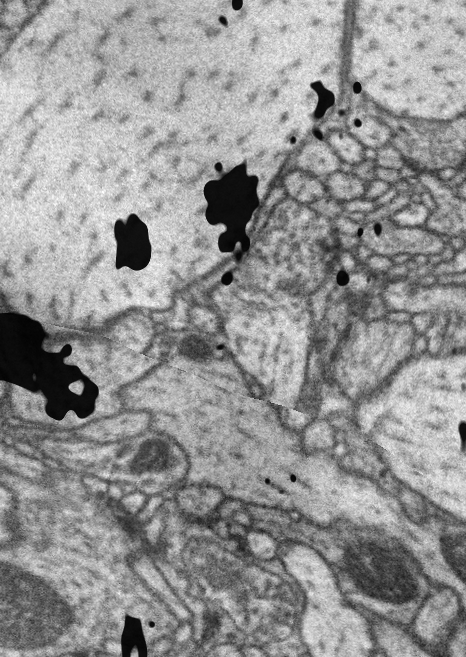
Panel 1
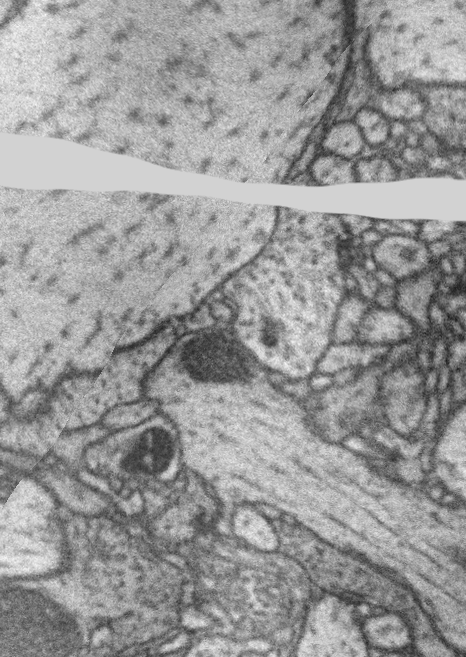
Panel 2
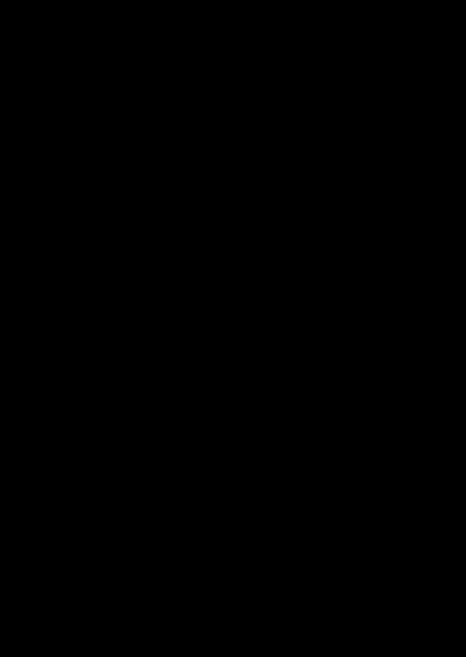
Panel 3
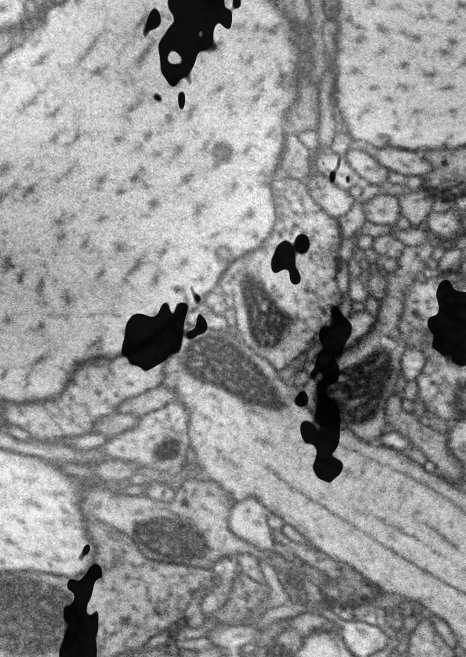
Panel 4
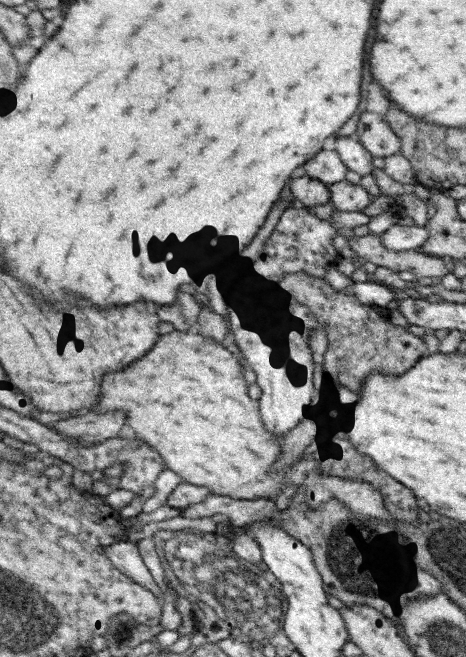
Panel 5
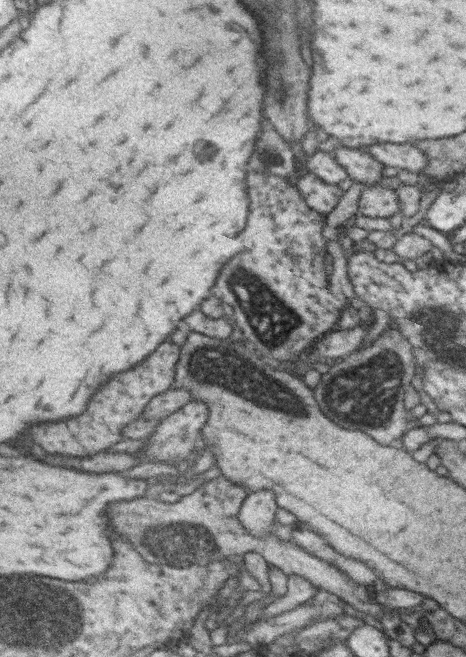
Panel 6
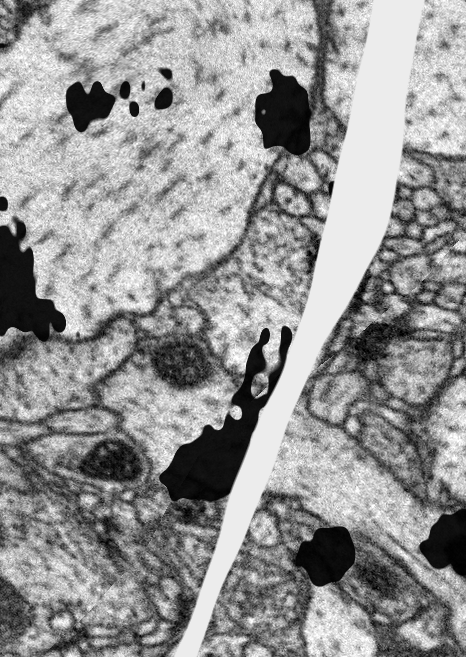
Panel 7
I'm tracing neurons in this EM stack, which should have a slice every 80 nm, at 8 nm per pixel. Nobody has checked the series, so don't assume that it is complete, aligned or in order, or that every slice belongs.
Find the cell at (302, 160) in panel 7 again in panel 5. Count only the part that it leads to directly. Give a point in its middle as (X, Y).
(327, 166)

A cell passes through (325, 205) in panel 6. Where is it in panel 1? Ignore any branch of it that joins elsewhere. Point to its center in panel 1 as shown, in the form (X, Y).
(304, 186)

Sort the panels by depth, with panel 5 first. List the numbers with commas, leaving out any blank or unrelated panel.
5, 1, 7, 2, 4, 6

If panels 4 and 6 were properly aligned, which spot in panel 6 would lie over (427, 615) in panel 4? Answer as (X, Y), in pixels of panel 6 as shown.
(440, 619)

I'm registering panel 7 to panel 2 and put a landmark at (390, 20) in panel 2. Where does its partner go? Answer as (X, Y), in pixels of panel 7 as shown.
(342, 77)

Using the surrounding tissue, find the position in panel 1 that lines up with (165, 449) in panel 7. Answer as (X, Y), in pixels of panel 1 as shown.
(206, 439)

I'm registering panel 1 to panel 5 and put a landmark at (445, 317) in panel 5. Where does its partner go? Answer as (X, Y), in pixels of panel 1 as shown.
(441, 298)

